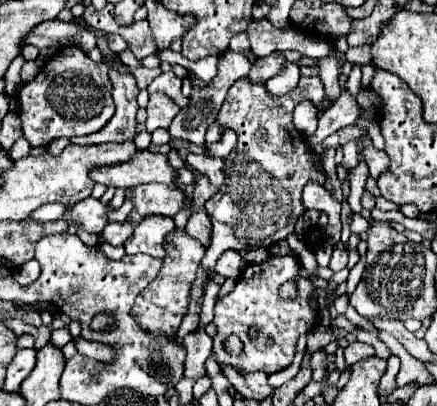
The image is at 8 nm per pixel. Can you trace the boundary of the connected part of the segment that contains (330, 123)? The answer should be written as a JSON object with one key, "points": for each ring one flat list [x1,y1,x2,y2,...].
{"points":[[340,94,338,100,334,102,334,108,326,110,326,114,320,116,320,122,318,122,318,130,314,136,306,138,310,142,310,148,316,152,316,158,322,160,322,148,320,148,320,142,324,138,328,138,330,134,334,134,336,130,344,128,344,126,350,126,356,122,356,118,360,118,360,106,358,102,348,96,348,94]]}

